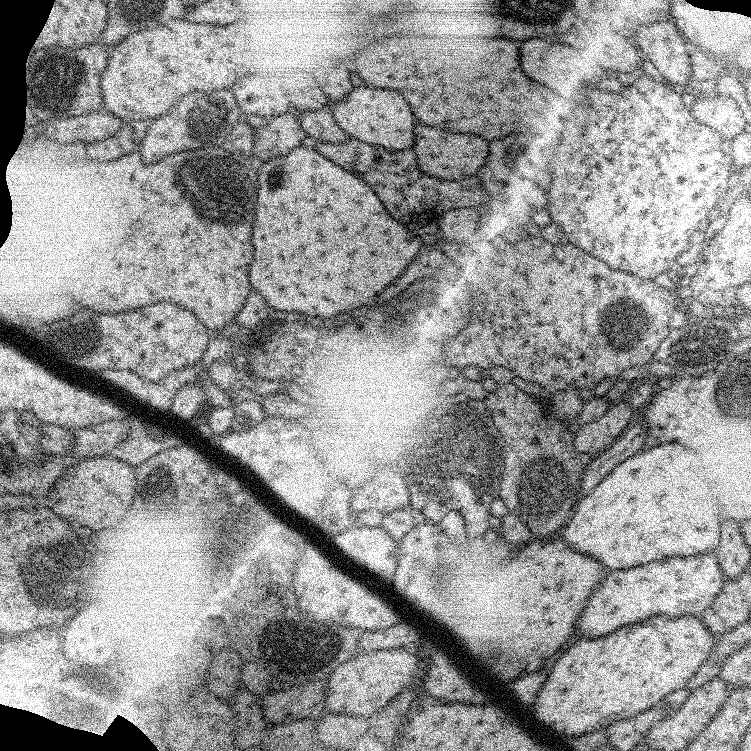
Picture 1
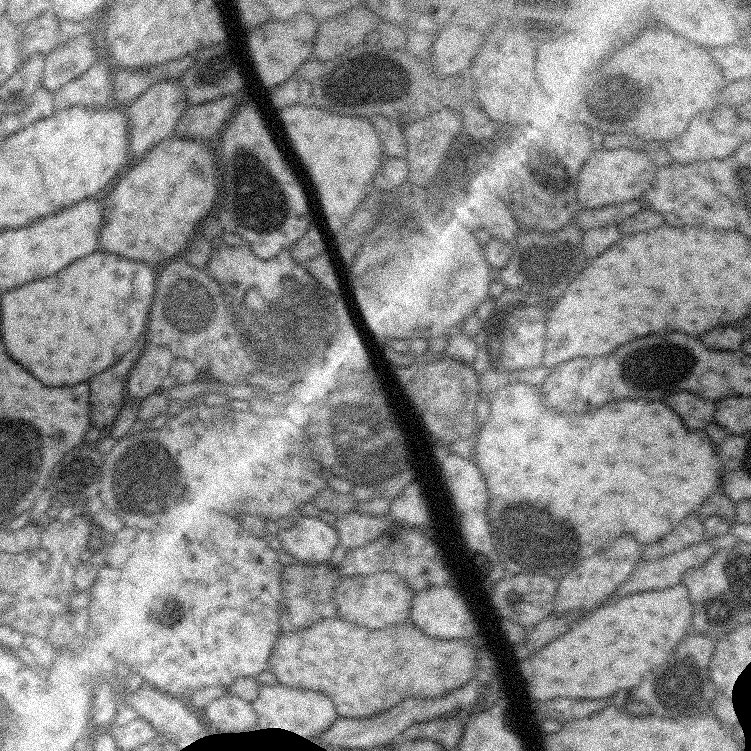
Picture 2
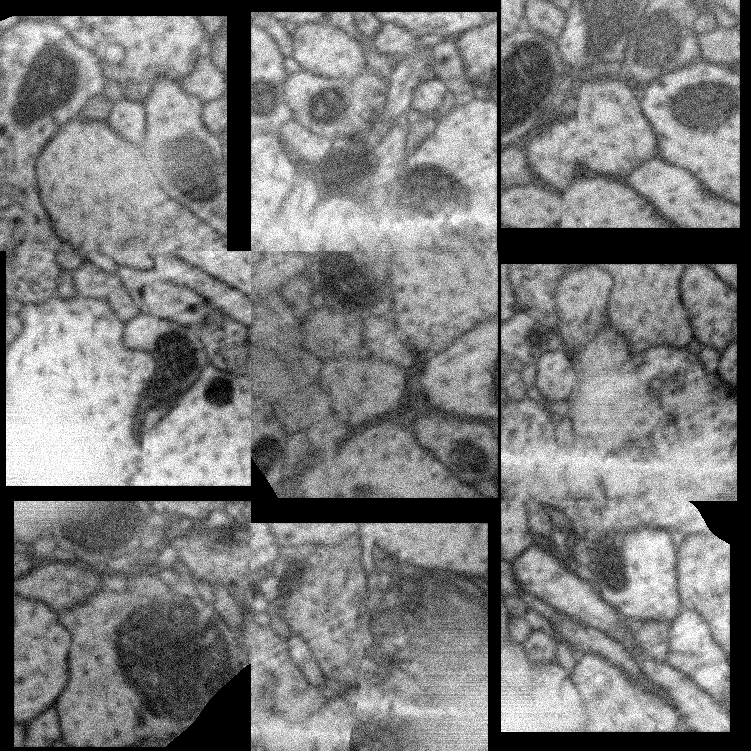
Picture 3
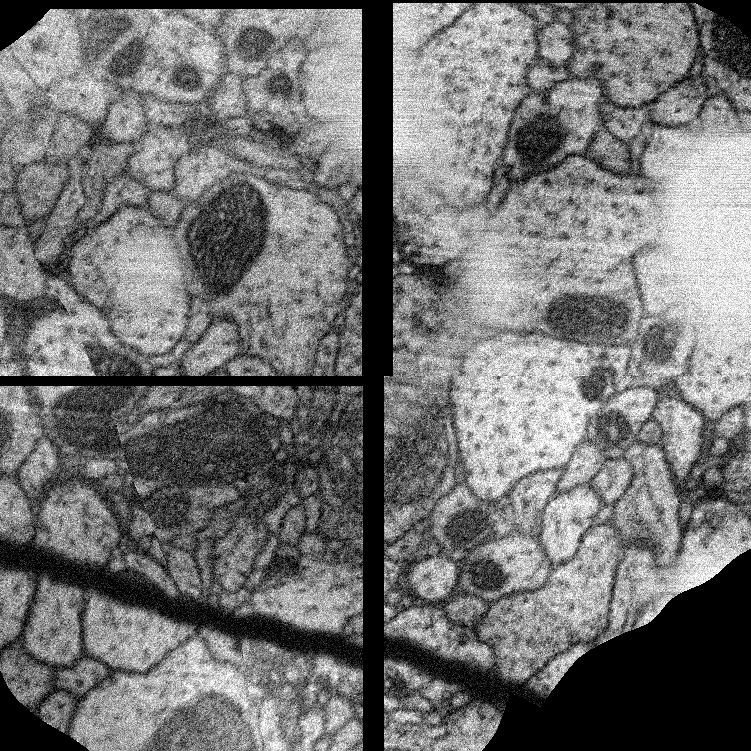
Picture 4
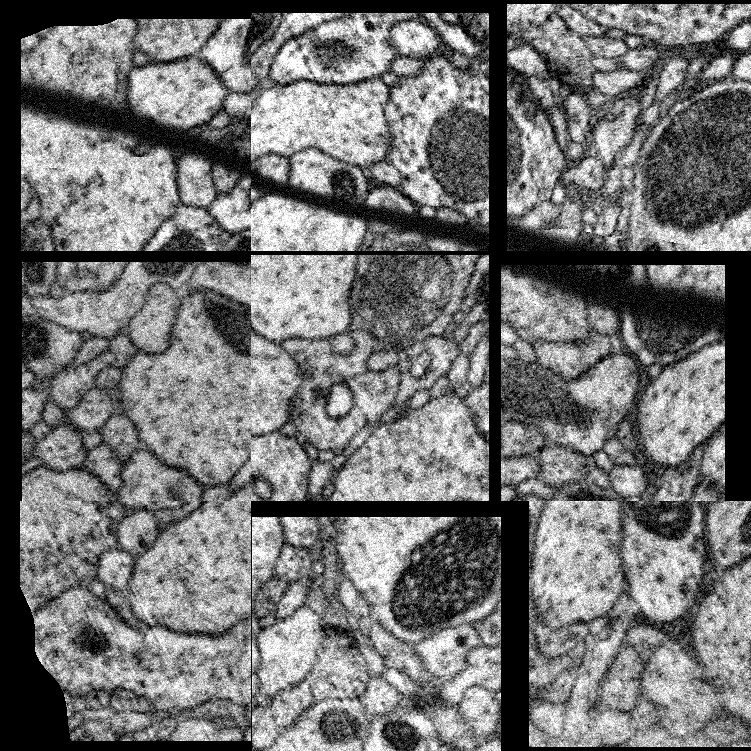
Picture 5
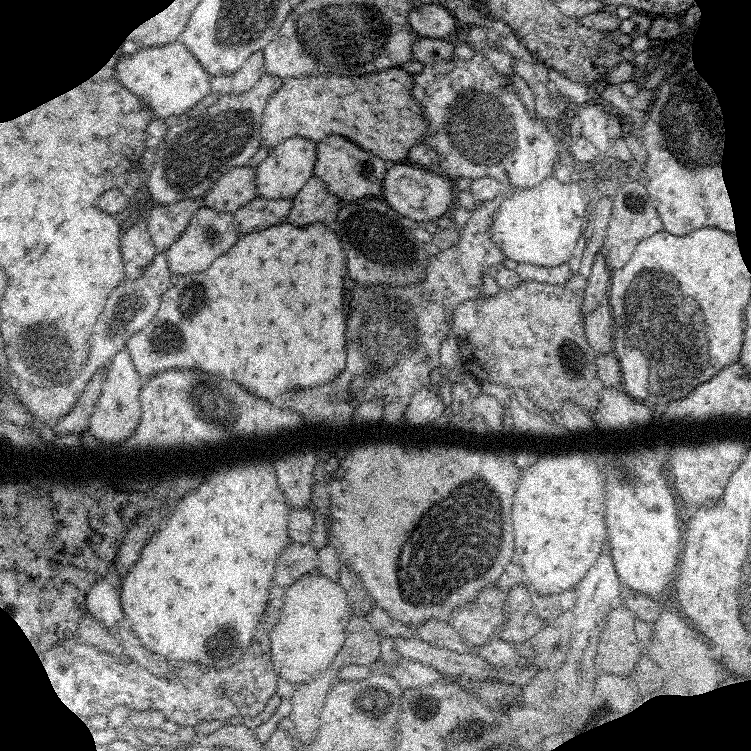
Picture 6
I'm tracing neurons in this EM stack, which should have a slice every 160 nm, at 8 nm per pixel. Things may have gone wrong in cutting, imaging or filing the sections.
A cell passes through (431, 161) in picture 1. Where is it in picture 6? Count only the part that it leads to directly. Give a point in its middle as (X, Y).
(347, 171)

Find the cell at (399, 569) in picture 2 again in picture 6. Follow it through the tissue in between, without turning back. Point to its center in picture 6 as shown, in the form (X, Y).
(313, 203)

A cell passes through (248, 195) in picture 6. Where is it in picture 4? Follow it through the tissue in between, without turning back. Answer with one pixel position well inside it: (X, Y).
(611, 483)

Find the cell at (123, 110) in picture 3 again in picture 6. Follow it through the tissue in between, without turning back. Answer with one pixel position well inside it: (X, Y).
(103, 601)

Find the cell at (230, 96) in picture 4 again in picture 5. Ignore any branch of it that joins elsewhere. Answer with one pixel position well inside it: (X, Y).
(378, 697)

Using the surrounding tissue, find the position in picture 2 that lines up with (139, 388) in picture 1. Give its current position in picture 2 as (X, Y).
(581, 342)

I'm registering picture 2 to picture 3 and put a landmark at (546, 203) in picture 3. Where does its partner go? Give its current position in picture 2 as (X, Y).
(132, 148)

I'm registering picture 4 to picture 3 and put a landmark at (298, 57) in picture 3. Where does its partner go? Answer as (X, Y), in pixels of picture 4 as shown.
(319, 49)

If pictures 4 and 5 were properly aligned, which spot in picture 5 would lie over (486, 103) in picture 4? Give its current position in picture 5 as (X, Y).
(197, 532)

